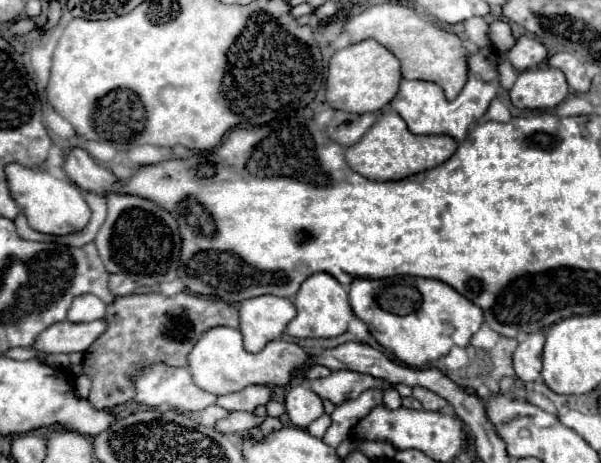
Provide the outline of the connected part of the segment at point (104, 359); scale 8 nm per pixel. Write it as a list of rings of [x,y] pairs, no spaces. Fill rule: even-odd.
[[[181,291],[173,297],[165,297],[161,293],[115,297],[115,301],[107,305],[105,321],[107,321],[105,333],[85,353],[83,373],[87,373],[93,381],[89,401],[95,407],[107,407],[107,409],[113,409],[115,405],[131,401],[135,397],[133,375],[137,371],[143,371],[143,369],[157,365],[157,363],[163,363],[169,367],[187,367],[187,357],[205,331],[209,331],[213,327],[237,327],[239,325],[235,305],[225,303],[225,301],[217,301],[217,299],[205,299],[205,297],[199,297],[189,291]]]

